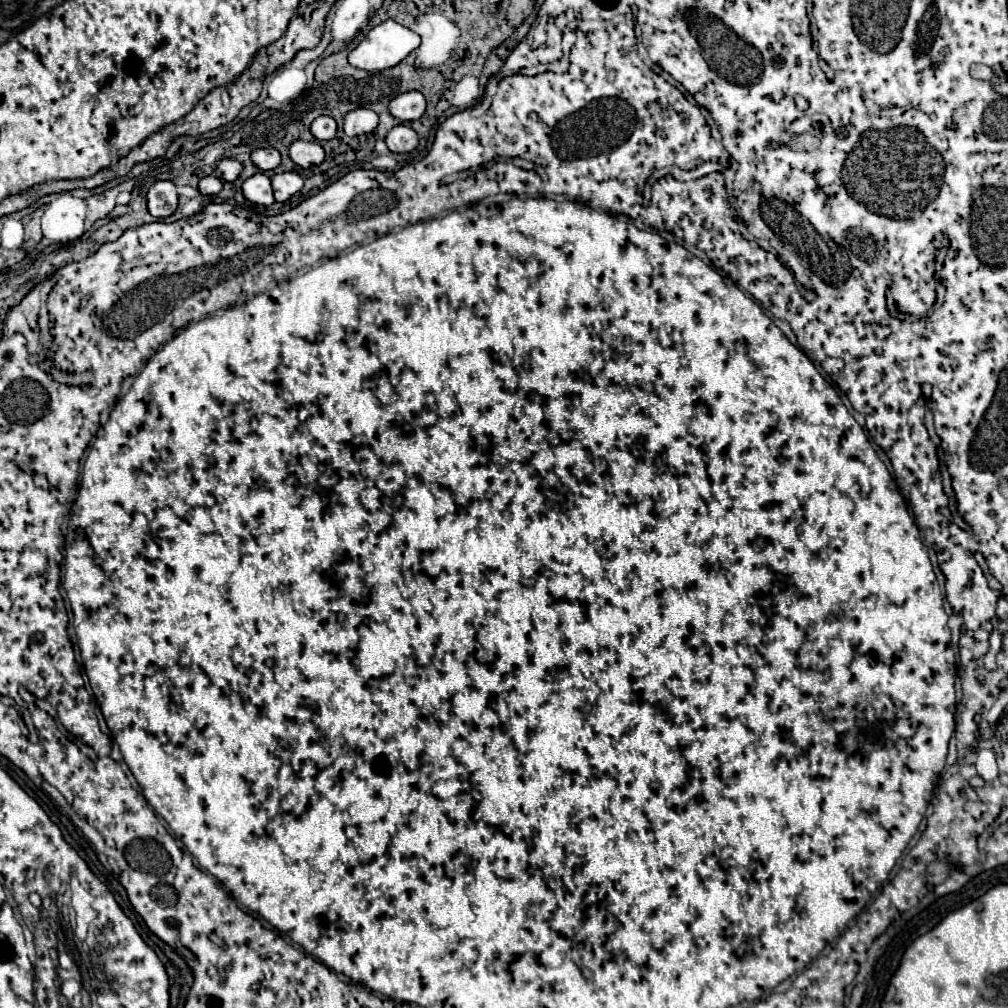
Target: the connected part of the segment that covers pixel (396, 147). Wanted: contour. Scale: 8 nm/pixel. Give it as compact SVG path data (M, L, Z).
M401 123L387 133L385 143L387 143L389 151L393 151L393 153L409 153L417 147L419 141L417 141L417 133L409 125Z

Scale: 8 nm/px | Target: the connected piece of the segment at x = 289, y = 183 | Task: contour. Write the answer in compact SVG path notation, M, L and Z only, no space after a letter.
M293 171L277 173L273 177L273 191L275 191L277 201L287 201L291 195L301 191L301 187L303 187L303 179L301 179L301 175L297 175Z

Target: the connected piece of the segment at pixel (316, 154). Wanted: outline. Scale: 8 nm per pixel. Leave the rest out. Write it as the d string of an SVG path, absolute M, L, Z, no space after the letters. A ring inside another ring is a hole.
M295 141L289 147L289 155L291 155L293 163L303 169L321 165L325 159L325 151L317 141Z

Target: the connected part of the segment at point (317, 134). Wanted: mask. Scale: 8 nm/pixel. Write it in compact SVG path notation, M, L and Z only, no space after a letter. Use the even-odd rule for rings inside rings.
M319 117L311 123L311 133L319 141L321 139L333 139L335 131L337 131L337 125L335 125L335 119L331 119L331 117Z

